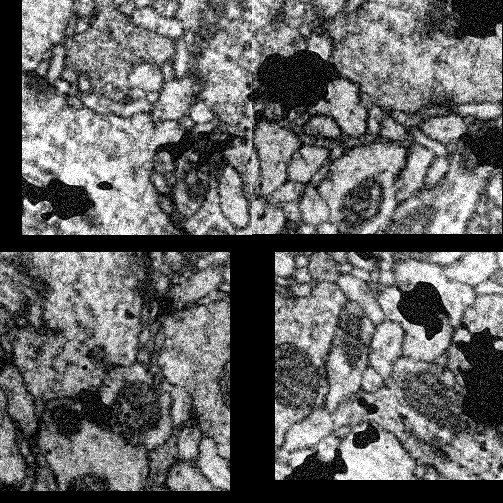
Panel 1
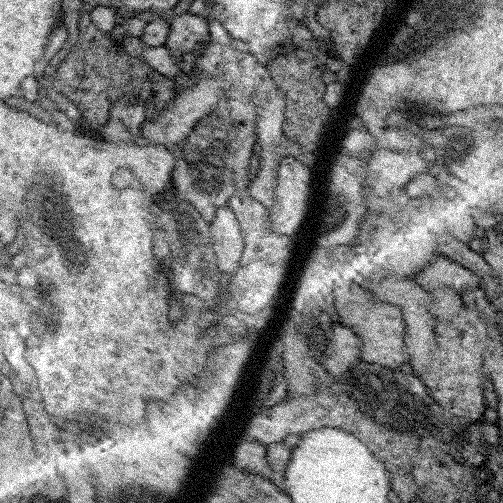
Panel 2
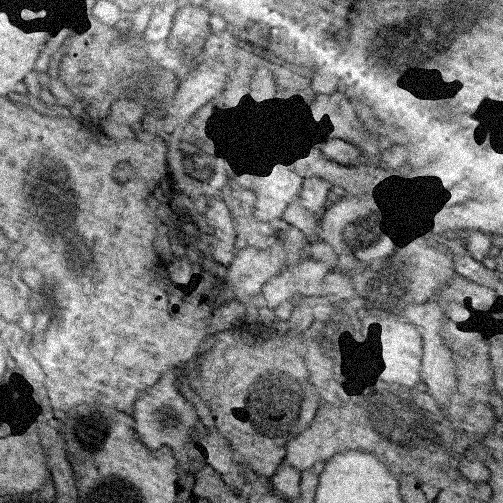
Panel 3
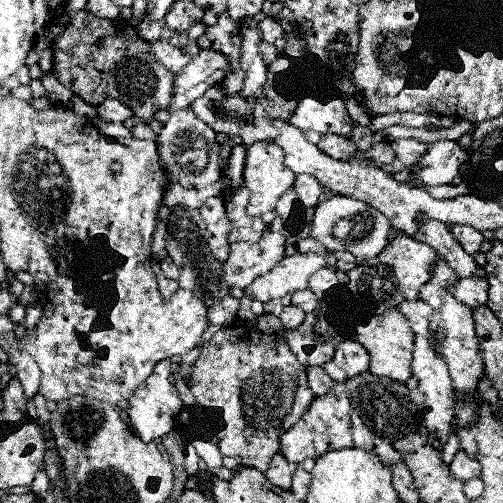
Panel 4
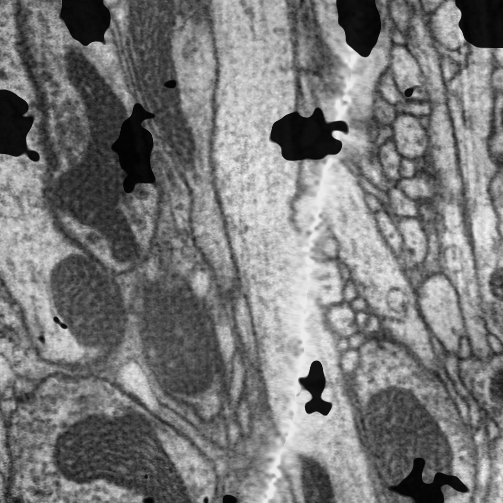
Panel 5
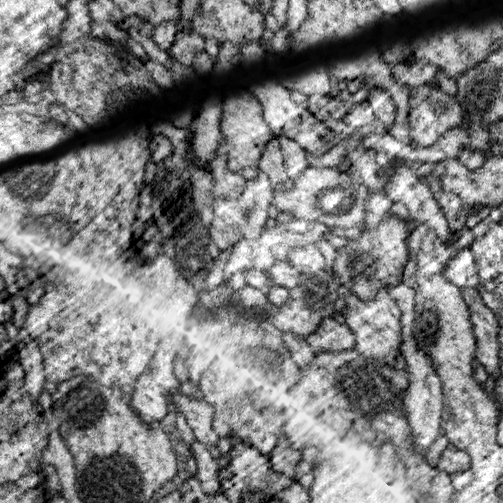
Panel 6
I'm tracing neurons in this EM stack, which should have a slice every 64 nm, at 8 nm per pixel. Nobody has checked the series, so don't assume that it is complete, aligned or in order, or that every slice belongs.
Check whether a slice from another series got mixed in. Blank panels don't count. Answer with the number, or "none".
5

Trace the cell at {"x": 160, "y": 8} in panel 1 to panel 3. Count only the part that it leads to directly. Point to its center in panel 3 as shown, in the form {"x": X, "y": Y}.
{"x": 162, "y": 19}

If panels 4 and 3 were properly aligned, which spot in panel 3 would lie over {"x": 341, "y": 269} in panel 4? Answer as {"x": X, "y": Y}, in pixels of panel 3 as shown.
{"x": 348, "y": 274}

